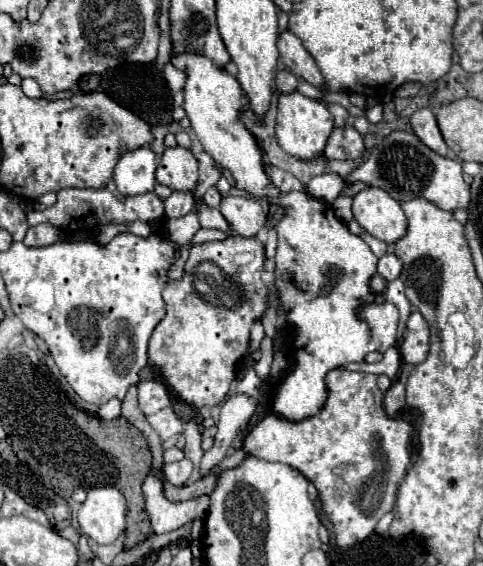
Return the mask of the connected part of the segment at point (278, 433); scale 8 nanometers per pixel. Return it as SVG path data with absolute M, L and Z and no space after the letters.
M332 370L326 376L328 396L322 410L302 422L292 422L276 412L270 412L244 440L244 452L268 462L284 462L298 472L302 472L320 494L322 510L334 526L336 544L340 548L354 546L366 540L378 520L390 512L396 504L396 492L410 468L408 440L412 434L412 416L408 412L398 416L388 416L384 410L384 394L376 386L374 374Z

